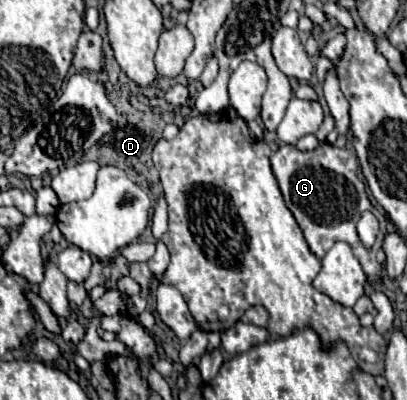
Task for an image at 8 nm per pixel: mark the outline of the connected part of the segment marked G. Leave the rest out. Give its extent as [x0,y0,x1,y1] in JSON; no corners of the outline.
[271,142,387,282]

